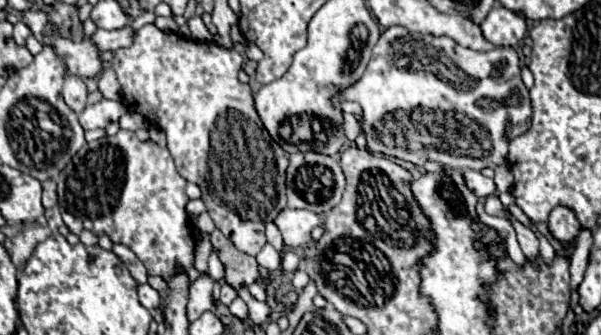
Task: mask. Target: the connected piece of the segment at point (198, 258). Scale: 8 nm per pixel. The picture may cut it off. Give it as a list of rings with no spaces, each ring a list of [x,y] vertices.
[[[201,233],[197,240],[197,247],[195,248],[195,263],[194,267],[200,273],[209,274],[207,260],[213,247],[210,242],[210,237],[206,233]]]

